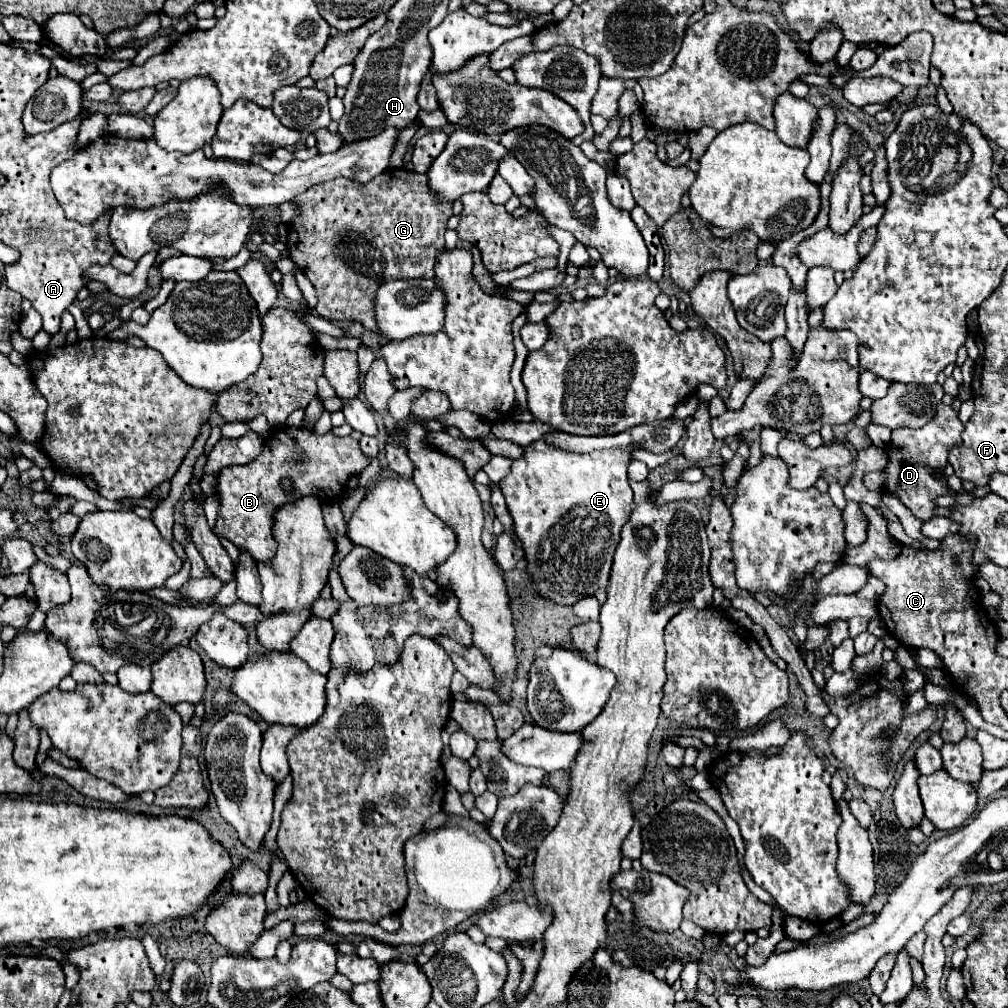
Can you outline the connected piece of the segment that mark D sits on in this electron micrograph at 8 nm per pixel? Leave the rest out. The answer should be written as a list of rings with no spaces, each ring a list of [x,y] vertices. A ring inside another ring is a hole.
[[[939,403],[935,419],[931,423],[919,427],[919,429],[895,429],[891,435],[891,443],[887,447],[887,465],[883,467],[885,485],[883,491],[897,497],[917,519],[925,521],[935,517],[937,499],[943,495],[955,497],[957,493],[947,485],[947,453],[951,447],[961,447],[961,433],[963,423],[957,415],[957,411],[949,405]]]

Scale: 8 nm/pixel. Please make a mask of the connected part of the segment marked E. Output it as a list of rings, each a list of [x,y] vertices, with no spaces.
[[[543,439],[531,443],[525,447],[525,457],[515,459],[511,465],[509,475],[499,483],[505,501],[507,501],[507,511],[513,517],[513,527],[515,527],[515,535],[521,541],[523,549],[525,549],[525,561],[527,561],[527,573],[529,577],[535,581],[539,595],[545,597],[547,601],[559,603],[559,605],[575,605],[579,599],[587,597],[587,595],[595,595],[599,589],[605,589],[609,585],[609,571],[611,571],[611,563],[613,563],[613,553],[615,547],[619,543],[619,533],[621,527],[627,523],[629,515],[631,515],[631,505],[633,505],[633,491],[629,487],[629,479],[627,479],[627,467],[631,463],[631,453],[627,449],[603,449],[603,451],[591,451],[591,453],[569,453],[557,447],[547,445]]]

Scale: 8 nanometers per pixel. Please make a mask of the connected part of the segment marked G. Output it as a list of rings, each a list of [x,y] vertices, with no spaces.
[[[387,169],[369,183],[355,183],[351,179],[333,179],[331,183],[319,183],[297,195],[293,201],[301,205],[301,215],[289,225],[287,251],[297,267],[311,279],[317,291],[317,315],[331,321],[361,321],[365,329],[379,333],[371,303],[381,283],[395,279],[433,277],[437,251],[445,245],[445,231],[449,217],[453,215],[453,203],[439,203],[427,187],[427,175],[407,169]]]

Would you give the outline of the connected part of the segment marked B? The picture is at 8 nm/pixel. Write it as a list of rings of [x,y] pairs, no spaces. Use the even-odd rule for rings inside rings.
[[[271,427],[269,437],[263,443],[263,451],[257,459],[253,459],[247,465],[231,465],[225,467],[217,473],[217,491],[215,495],[219,497],[219,513],[217,513],[217,521],[215,521],[215,535],[231,541],[239,551],[247,551],[255,563],[259,561],[271,561],[275,557],[277,551],[277,543],[275,543],[275,535],[273,535],[273,527],[275,527],[275,517],[273,513],[279,511],[279,505],[287,505],[299,497],[307,497],[307,495],[315,495],[319,497],[321,503],[327,503],[327,497],[321,495],[343,495],[347,481],[351,475],[359,475],[367,463],[371,459],[361,451],[359,441],[353,437],[335,437],[331,431],[317,435],[315,431],[309,431],[305,427]],[[281,477],[291,477],[295,491],[293,495],[287,495],[281,487],[279,481]]]

